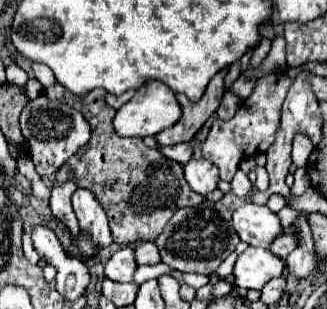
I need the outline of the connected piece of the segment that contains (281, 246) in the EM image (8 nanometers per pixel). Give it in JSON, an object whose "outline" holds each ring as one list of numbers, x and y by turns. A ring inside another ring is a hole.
{"outline":[[283,234,281,238,277,238,277,242,273,242,273,246,269,246,271,254,277,254,277,258,285,260,287,254,297,246,297,236,295,234]]}

